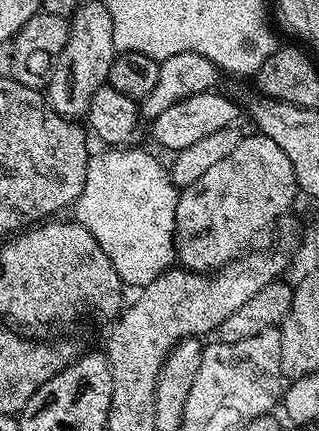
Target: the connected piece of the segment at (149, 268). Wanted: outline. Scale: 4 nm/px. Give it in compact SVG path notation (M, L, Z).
M114 147L109 151L102 151L106 153L97 153L95 152L93 156L90 158L90 162L88 163L88 167L86 168L86 182L84 183L84 191L78 197L78 200L74 202L72 206L72 217L73 220L77 221L78 224L83 225L87 231L96 239L96 243L100 243L100 247L104 250L104 255L108 255L108 259L112 259L112 267L116 267L116 275L120 275L120 279L122 280L123 286L130 287L130 285L135 285L135 287L141 287L143 285L147 285L148 283L152 283L152 279L156 279L160 274L163 273L164 270L171 268L175 264L176 254L174 252L174 224L176 223L176 203L178 202L178 194L180 192L179 186L175 185L174 180L170 177L170 170L167 166L161 165L160 162L157 161L150 153L149 148L146 147Z

